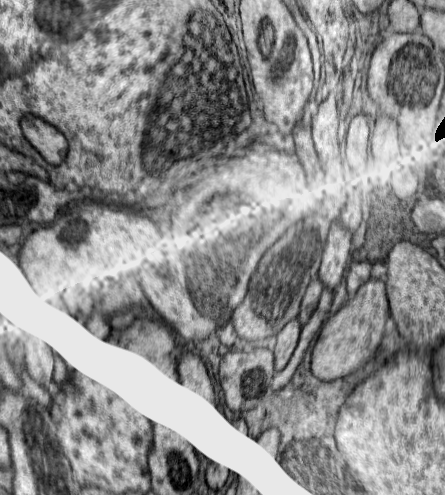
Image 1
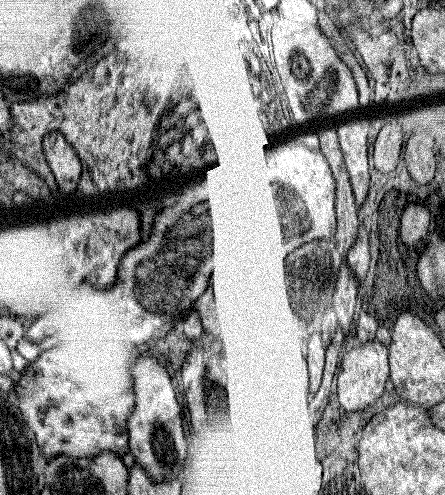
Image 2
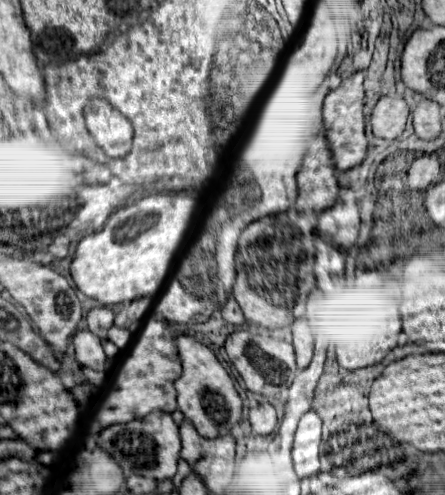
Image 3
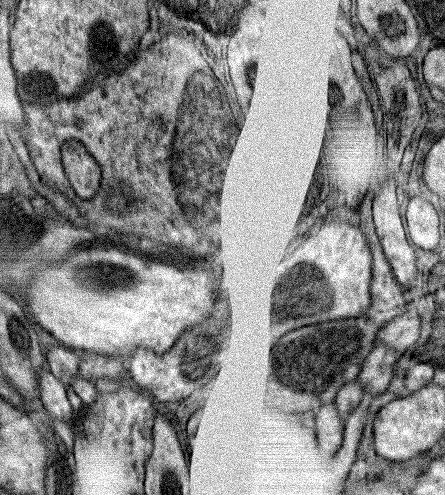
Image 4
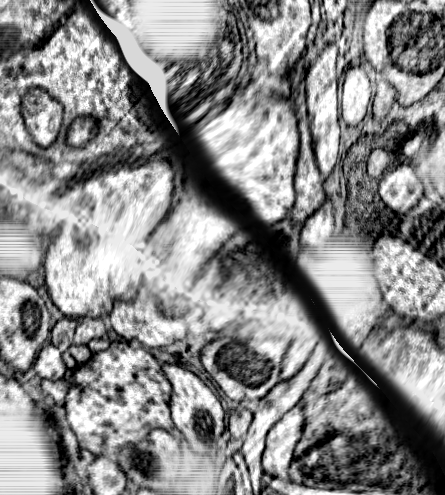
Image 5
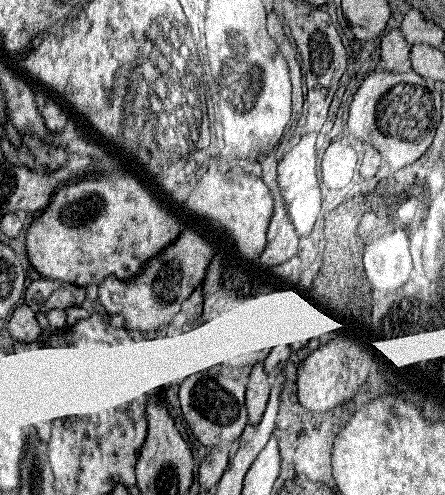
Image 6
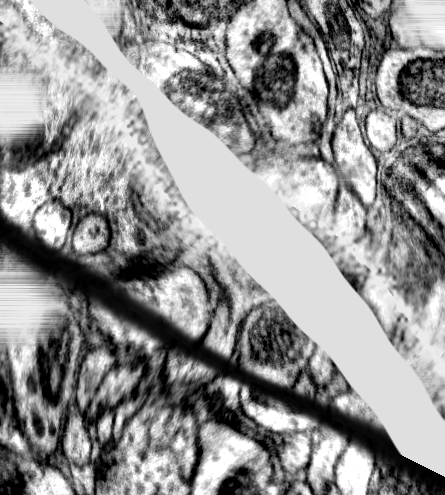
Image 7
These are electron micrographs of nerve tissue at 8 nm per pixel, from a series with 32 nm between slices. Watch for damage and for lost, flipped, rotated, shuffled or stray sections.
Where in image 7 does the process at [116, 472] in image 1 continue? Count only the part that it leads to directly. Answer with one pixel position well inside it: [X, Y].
[142, 492]

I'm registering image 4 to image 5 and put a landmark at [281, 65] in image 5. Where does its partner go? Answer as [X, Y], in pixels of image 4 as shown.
[354, 199]

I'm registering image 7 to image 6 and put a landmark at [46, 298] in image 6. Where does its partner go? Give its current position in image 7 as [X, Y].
[98, 386]

